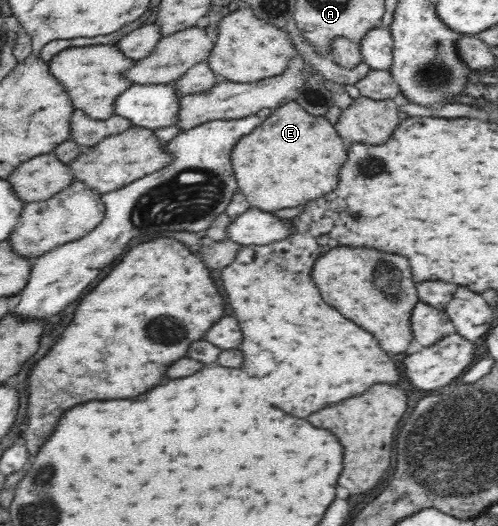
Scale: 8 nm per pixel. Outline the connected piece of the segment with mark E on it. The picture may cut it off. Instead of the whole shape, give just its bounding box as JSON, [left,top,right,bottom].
[231,99,346,212]

